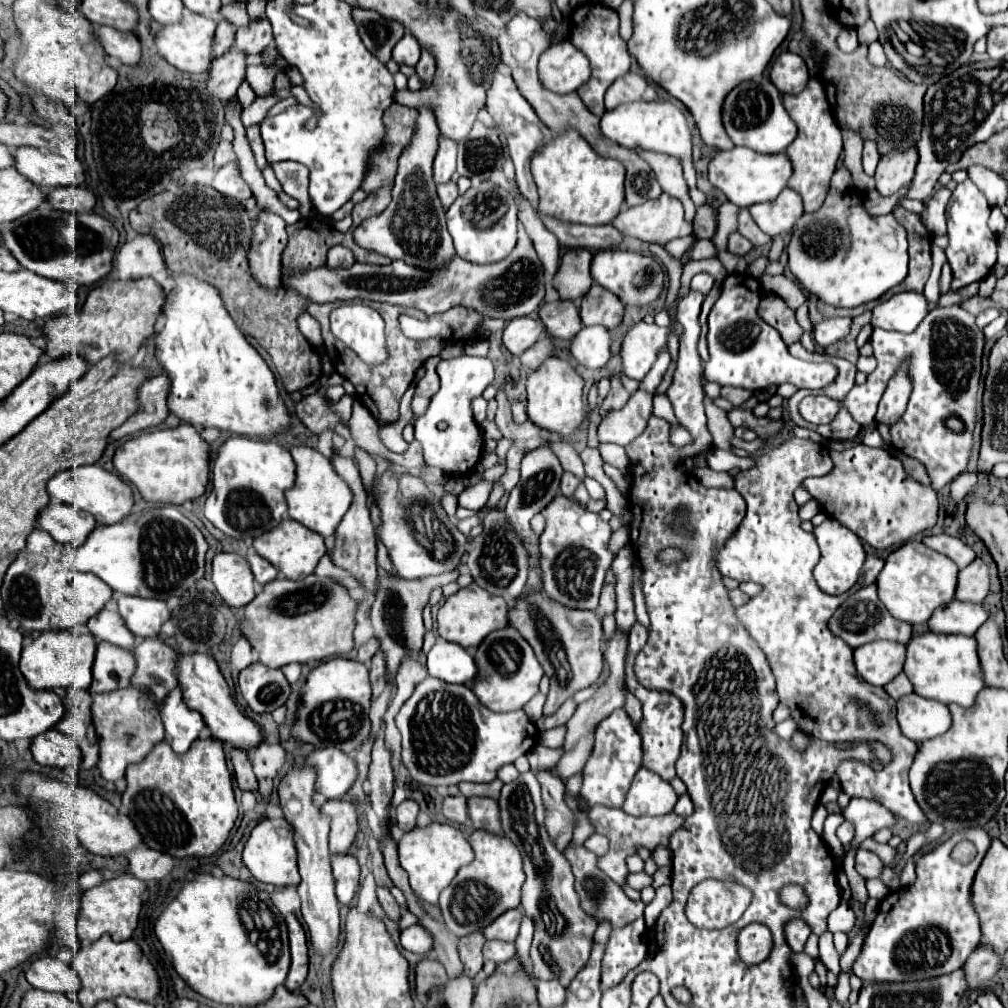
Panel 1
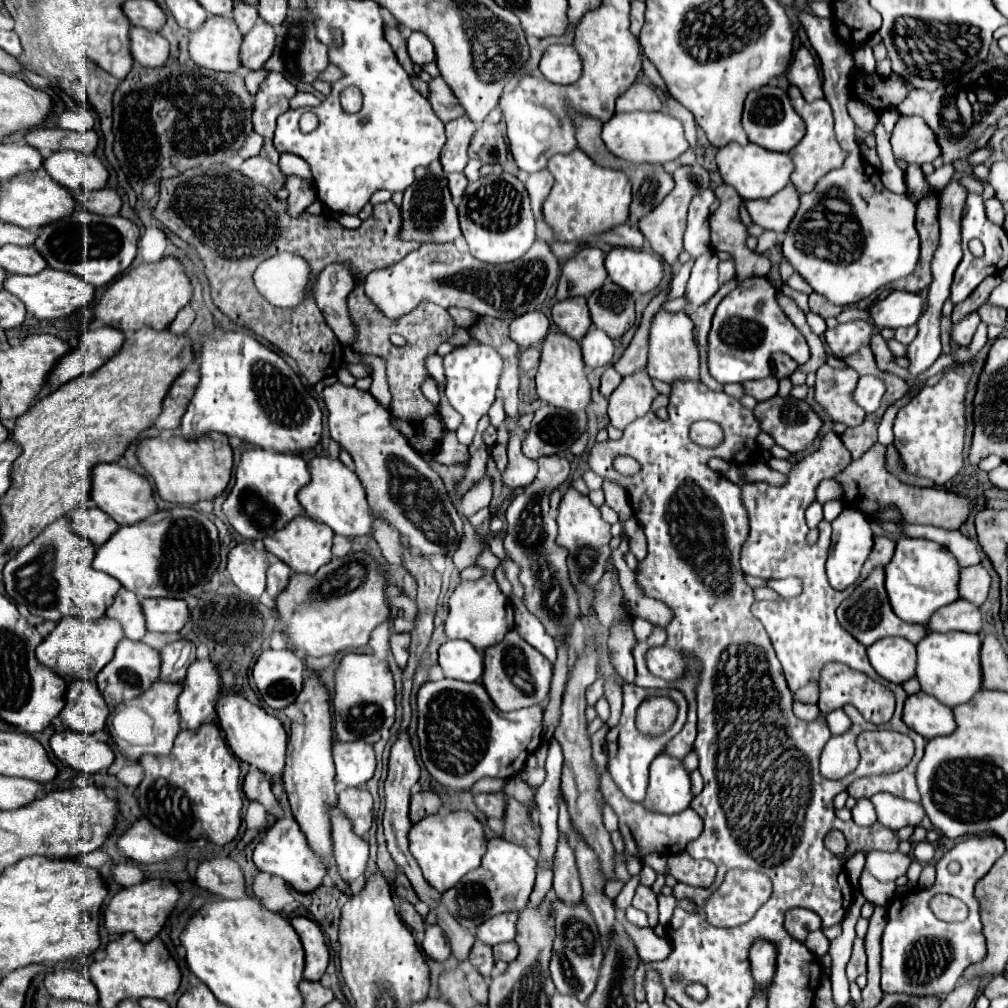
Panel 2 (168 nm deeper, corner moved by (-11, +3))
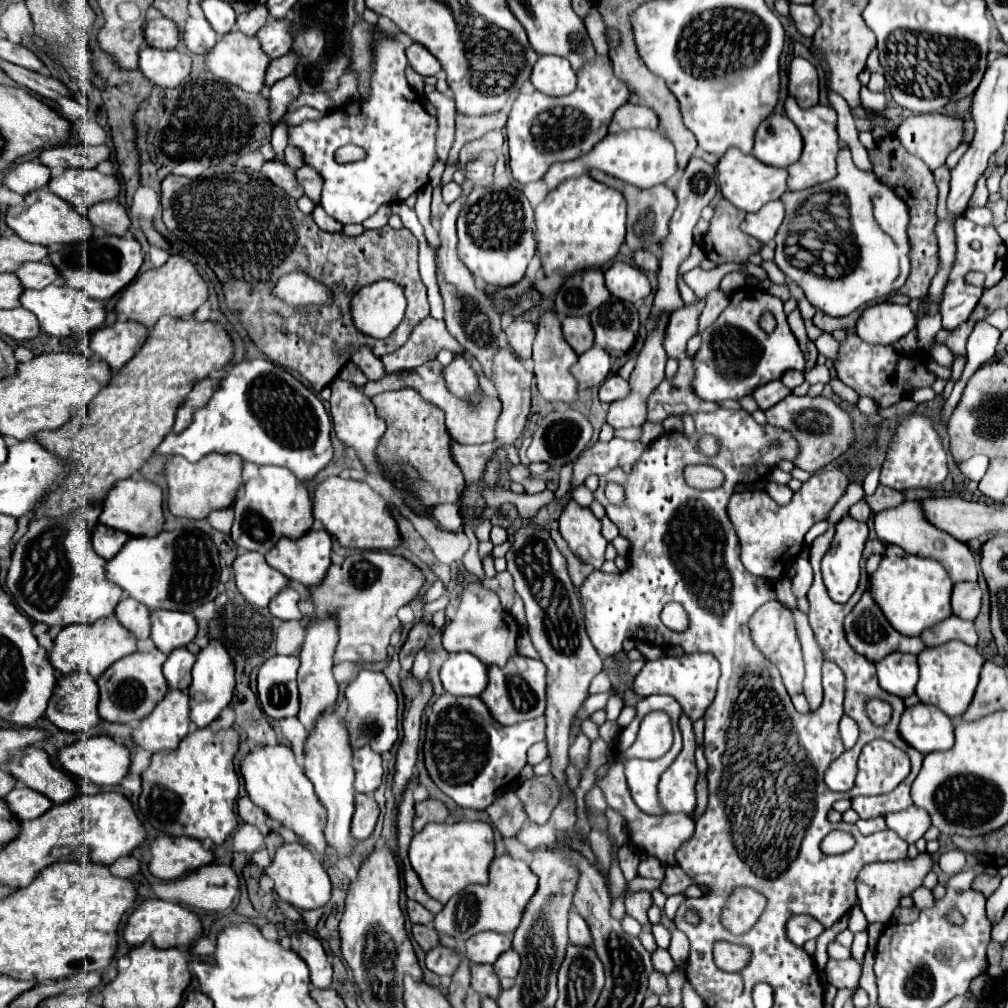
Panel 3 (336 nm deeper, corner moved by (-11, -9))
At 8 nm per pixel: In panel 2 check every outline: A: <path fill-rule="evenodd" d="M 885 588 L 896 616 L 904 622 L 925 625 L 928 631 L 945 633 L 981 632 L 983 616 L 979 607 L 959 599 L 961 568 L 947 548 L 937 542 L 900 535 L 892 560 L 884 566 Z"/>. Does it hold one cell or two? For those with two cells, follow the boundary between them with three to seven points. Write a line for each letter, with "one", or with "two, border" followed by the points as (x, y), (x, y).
A: two, border (958, 599), (940, 607), (929, 618), (926, 625)

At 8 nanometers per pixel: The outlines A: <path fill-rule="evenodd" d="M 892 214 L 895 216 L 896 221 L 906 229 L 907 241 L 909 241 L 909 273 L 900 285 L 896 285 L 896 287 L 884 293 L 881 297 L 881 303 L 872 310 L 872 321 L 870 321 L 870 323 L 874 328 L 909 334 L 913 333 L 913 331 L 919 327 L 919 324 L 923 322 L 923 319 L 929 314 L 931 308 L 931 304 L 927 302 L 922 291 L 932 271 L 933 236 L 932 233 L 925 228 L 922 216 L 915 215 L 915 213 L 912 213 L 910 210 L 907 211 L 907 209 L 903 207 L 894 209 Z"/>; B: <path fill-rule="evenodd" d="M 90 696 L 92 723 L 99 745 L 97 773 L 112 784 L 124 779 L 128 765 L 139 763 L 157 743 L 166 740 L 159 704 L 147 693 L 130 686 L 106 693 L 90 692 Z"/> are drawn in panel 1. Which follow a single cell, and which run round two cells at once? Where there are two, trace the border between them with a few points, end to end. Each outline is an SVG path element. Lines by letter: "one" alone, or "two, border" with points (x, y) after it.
A: two, border (921, 292), (905, 290), (893, 294), (881, 302)
B: one

